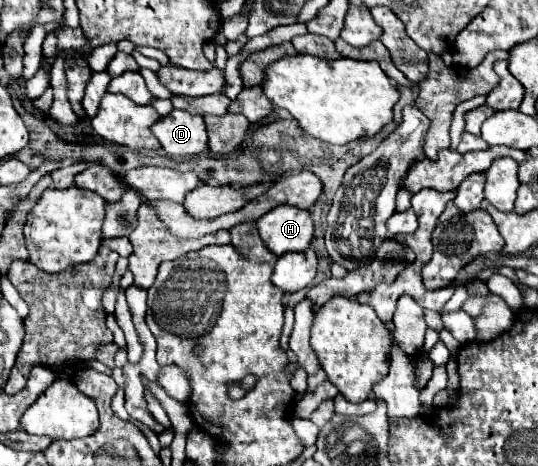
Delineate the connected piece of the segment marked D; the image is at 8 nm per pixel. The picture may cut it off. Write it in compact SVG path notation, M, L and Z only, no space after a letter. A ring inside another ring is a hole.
M173 108L169 116L159 118L151 130L169 158L187 158L209 150L203 118L187 110Z

